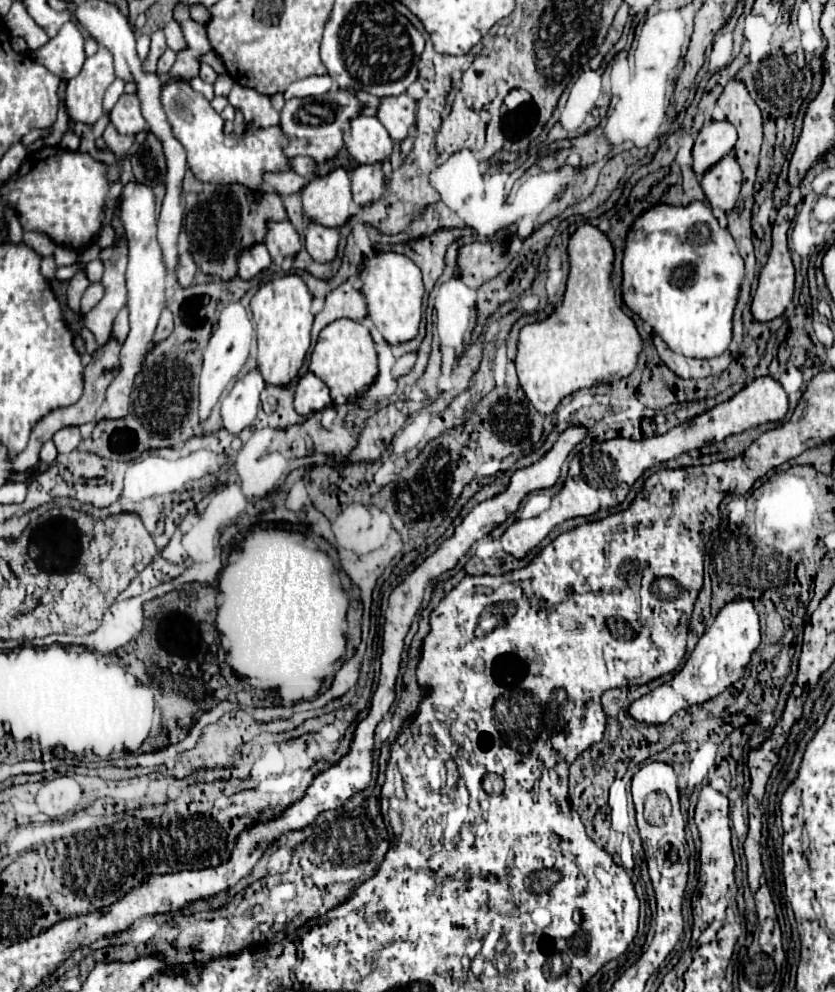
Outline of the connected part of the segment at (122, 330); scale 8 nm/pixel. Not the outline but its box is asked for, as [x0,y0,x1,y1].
[113,307,129,341]

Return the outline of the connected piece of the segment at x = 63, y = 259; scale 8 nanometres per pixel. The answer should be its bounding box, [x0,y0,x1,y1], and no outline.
[54,246,78,268]

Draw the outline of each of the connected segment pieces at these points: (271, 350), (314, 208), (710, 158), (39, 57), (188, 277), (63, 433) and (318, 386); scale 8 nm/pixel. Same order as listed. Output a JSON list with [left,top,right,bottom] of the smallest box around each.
[[251,275,311,385],[303,167,355,227],[693,121,737,175],[33,21,85,79],[177,253,197,287],[53,427,81,453],[293,373,331,415]]

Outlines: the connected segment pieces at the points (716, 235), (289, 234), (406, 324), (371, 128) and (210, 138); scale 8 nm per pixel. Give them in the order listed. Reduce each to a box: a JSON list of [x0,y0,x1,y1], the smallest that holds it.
[[623,201,743,359],[265,221,301,259],[361,251,423,343],[343,115,393,163],[161,79,287,191]]

